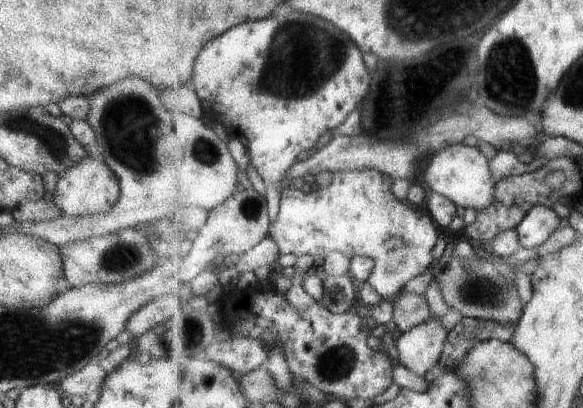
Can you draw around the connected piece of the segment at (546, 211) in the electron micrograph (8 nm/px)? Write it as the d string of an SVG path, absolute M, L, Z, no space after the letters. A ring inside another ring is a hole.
M538 205L528 210L526 219L517 227L522 248L534 249L544 245L557 229L562 218L550 206Z

